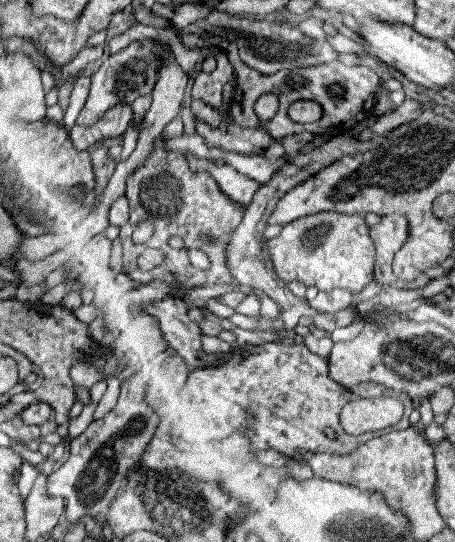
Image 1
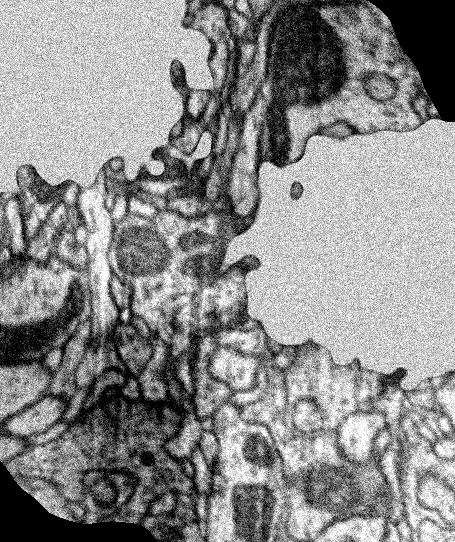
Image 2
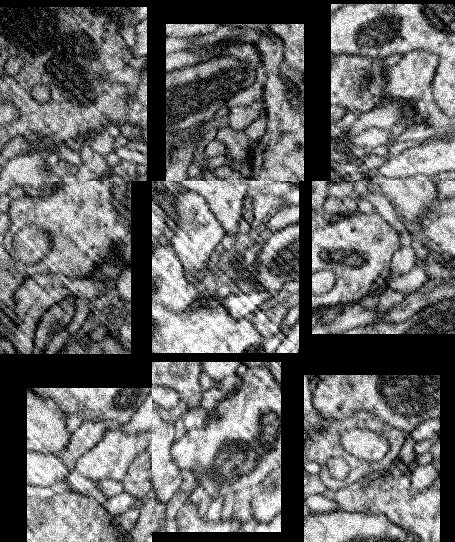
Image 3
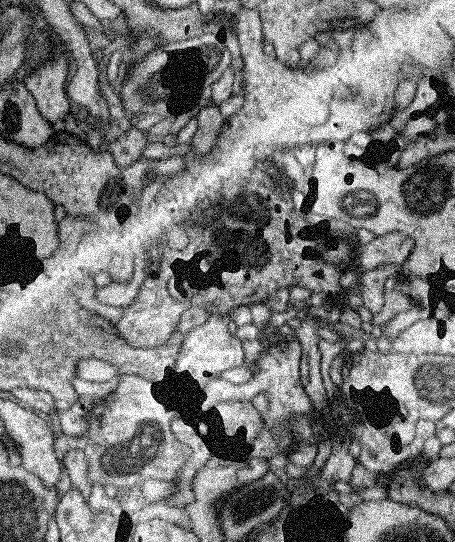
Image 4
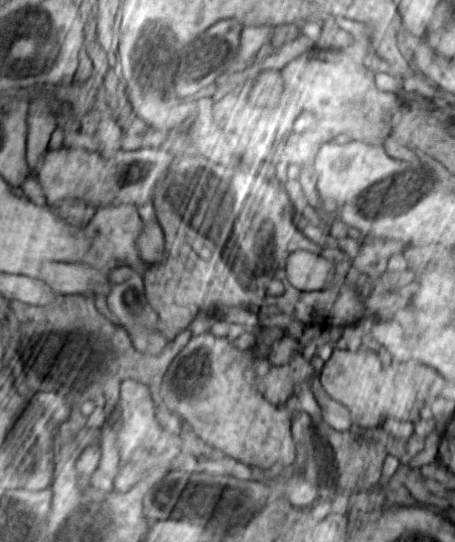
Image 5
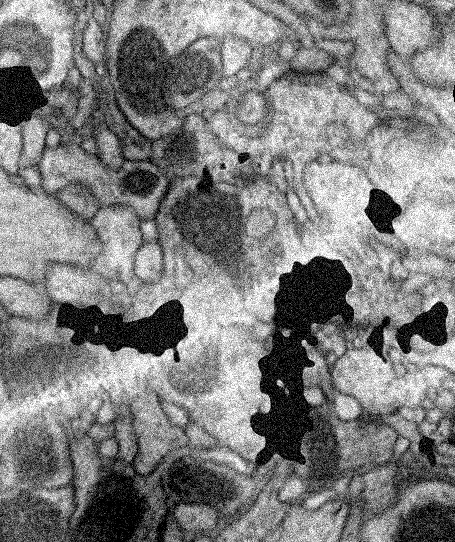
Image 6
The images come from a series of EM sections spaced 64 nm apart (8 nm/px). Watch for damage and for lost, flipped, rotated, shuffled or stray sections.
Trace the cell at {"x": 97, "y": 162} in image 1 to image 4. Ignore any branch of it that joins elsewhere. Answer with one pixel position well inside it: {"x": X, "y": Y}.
{"x": 126, "y": 151}

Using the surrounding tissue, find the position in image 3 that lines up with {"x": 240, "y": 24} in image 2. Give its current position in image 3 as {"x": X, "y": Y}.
{"x": 404, "y": 268}

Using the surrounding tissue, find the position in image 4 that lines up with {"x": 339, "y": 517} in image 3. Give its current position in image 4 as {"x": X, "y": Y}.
{"x": 371, "y": 504}

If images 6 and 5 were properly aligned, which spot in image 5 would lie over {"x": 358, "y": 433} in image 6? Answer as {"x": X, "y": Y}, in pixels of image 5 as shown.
{"x": 352, "y": 446}

